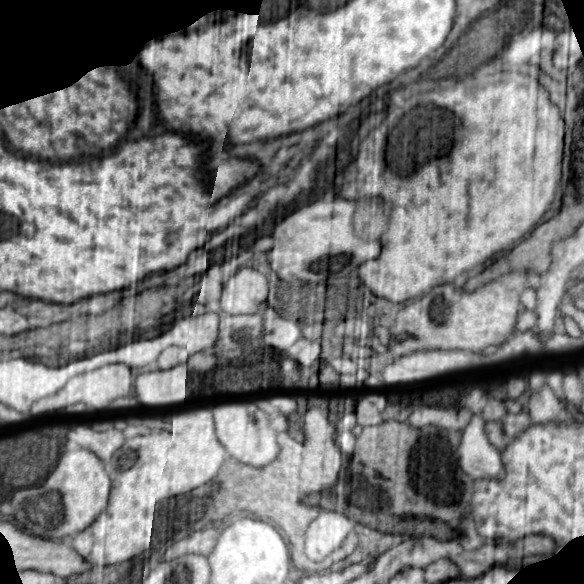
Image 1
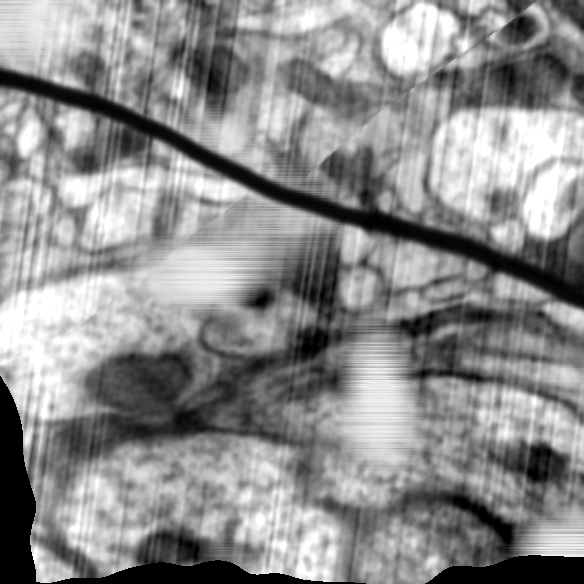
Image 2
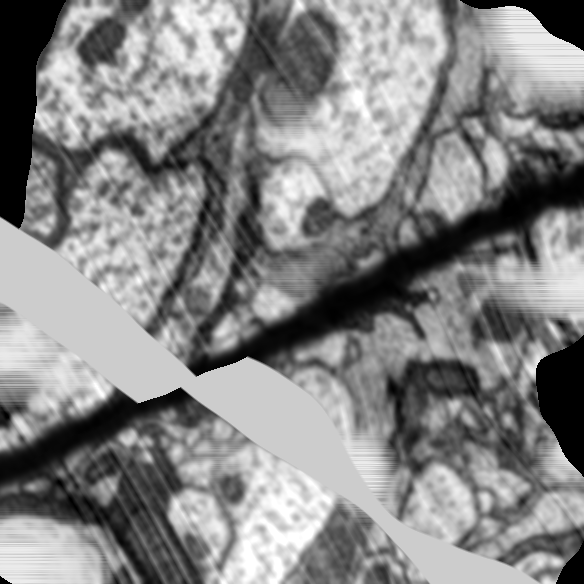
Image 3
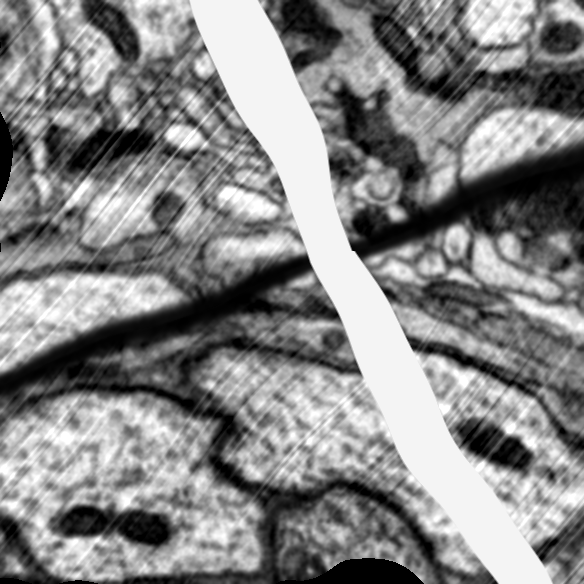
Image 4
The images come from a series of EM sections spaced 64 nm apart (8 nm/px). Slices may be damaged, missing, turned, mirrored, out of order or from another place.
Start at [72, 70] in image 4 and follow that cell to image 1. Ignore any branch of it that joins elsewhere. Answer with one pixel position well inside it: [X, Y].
[572, 389]

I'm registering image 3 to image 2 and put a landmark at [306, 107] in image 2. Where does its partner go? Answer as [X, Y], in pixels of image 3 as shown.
[435, 351]

